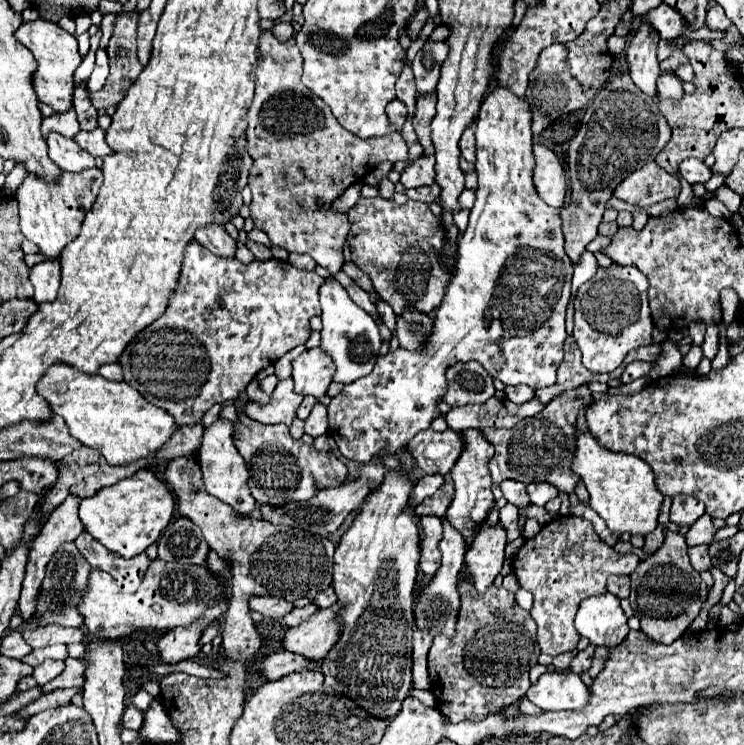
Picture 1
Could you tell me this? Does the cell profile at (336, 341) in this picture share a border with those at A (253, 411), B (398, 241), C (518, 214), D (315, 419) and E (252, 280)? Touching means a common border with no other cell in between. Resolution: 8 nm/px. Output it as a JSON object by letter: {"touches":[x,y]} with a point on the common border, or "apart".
{"A":"apart","B":"apart","C":{"touches":[366,375]},"D":"apart","E":{"touches":[318,297]}}

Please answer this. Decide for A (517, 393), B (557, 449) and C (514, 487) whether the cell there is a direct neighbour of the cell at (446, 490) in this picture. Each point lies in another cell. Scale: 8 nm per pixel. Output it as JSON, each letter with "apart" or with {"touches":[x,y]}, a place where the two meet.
{"A":"apart","B":"apart","C":"apart"}

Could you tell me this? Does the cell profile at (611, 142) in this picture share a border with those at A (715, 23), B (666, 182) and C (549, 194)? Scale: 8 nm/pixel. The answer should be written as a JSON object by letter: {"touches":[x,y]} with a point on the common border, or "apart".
{"A":"apart","B":{"touches":[629,174]},"C":{"touches":[568,187]}}

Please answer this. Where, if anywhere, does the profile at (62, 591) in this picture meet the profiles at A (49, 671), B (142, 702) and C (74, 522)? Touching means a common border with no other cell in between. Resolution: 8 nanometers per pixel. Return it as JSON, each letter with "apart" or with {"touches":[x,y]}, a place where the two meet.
{"A":"apart","B":"apart","C":{"touches":[44,575]}}

